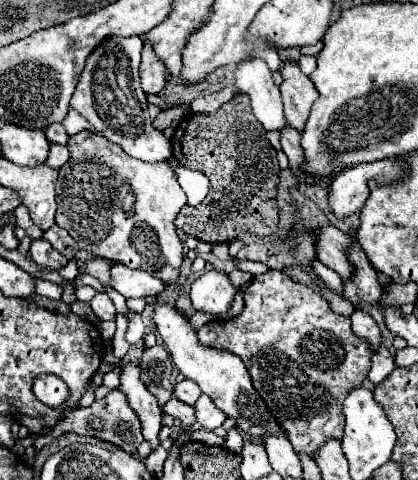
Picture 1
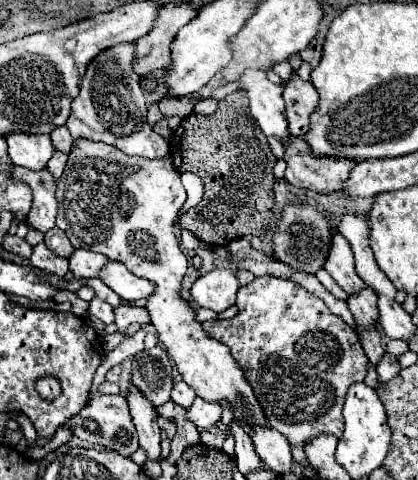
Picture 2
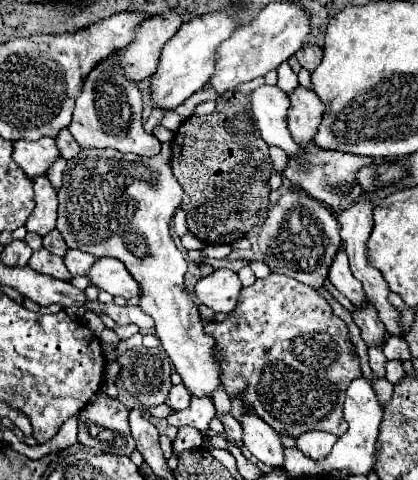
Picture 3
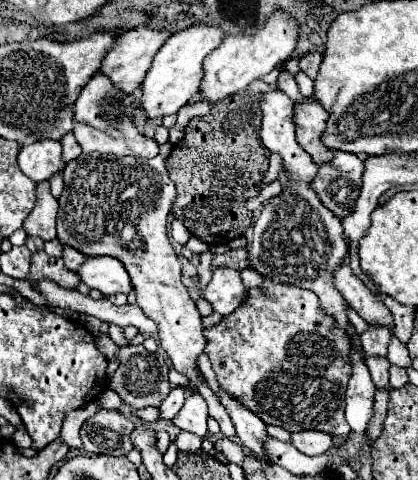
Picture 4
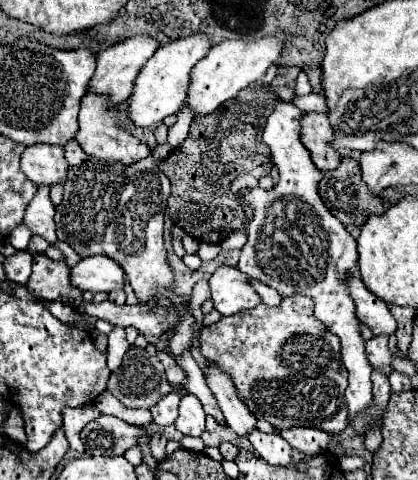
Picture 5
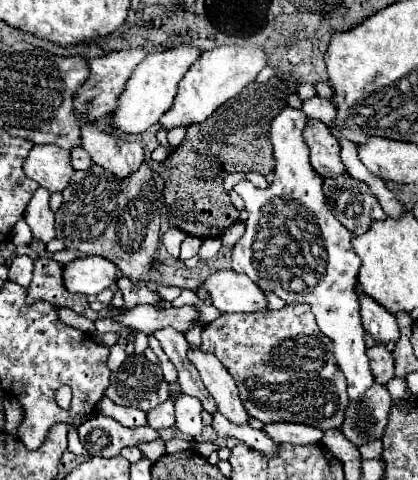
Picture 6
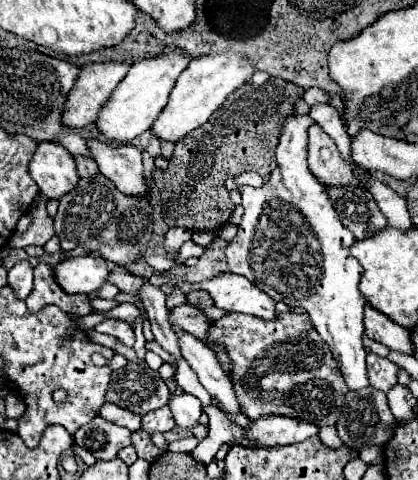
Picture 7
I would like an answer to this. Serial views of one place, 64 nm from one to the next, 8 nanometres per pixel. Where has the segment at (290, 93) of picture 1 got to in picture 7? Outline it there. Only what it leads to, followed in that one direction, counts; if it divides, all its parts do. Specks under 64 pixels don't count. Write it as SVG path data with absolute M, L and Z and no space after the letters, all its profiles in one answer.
M318 124L308 128L308 164L310 164L310 172L324 186L368 188L354 174L352 164L348 164L340 156L334 140Z

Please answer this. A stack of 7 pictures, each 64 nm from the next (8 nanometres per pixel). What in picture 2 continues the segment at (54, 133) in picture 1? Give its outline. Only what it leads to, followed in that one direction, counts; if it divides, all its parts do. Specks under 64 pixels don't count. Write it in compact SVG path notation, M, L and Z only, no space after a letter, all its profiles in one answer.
M66 126L56 128L56 132L50 134L50 136L52 136L52 144L54 144L56 150L60 150L60 152L64 152L64 154L70 154L70 148L72 148L72 144L74 144L74 138L70 136L70 132L68 132Z

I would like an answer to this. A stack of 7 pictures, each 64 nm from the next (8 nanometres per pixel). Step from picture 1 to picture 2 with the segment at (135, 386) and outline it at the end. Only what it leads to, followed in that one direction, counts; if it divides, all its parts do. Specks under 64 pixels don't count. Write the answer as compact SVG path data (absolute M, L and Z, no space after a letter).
M130 388L128 394L128 406L130 406L130 416L138 432L138 442L140 448L146 452L148 460L160 462L160 428L156 422L156 408L136 392L136 388Z

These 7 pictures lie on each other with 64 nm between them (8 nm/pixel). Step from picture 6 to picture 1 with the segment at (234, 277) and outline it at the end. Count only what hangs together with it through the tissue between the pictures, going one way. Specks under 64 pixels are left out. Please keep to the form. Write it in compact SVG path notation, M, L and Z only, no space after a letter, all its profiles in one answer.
M222 270L204 272L200 278L192 282L190 298L196 310L224 314L232 306L236 294L236 286L230 282L228 274Z

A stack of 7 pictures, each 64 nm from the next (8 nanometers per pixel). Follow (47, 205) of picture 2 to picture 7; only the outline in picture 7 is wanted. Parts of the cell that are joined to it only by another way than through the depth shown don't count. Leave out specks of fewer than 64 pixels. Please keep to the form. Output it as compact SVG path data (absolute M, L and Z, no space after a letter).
M38 196L36 202L30 208L32 224L28 230L20 236L16 236L16 242L12 244L14 248L26 248L26 246L44 246L52 236L54 236L54 226L52 220L46 214L46 198Z

